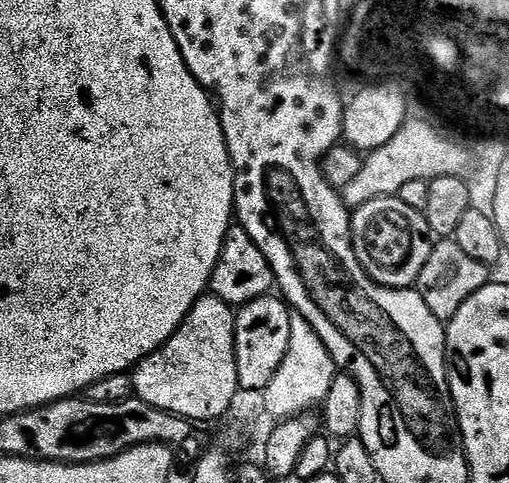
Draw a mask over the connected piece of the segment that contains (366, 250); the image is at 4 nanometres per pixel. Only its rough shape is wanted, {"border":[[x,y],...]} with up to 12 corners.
{"border":[[396,197],[356,208],[355,257],[384,287],[412,288],[435,242]]}

